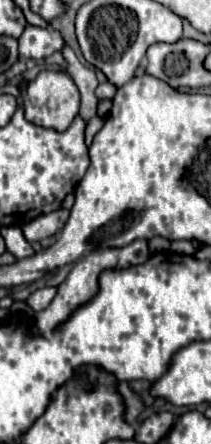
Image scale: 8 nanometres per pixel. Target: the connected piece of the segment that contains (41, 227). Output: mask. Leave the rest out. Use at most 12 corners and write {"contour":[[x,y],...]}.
{"contour":[[60,208],[24,224],[28,242],[54,236],[66,224]]}

